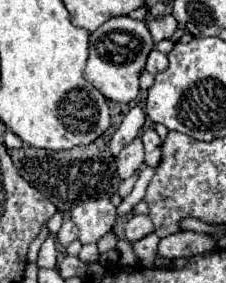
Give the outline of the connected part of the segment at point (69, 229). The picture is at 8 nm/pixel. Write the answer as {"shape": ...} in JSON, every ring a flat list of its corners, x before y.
{"shape":[[65,216,65,218,63,218,63,226,61,226,61,230,57,232,57,240,59,240,63,246,67,246,67,244,71,244,77,236,79,236,79,228,73,224,73,220,71,220,69,216]]}

